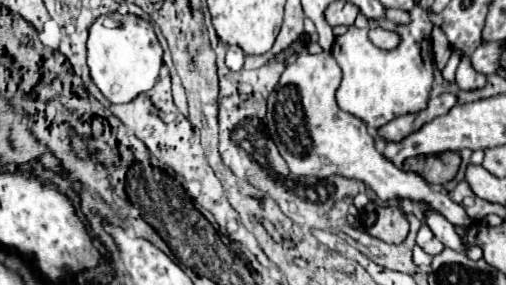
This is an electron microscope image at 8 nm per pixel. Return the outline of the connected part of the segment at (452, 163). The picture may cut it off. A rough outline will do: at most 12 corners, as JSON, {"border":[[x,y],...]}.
{"border":[[460,155],[412,157],[404,171],[420,175],[426,183],[444,185],[460,167]]}

